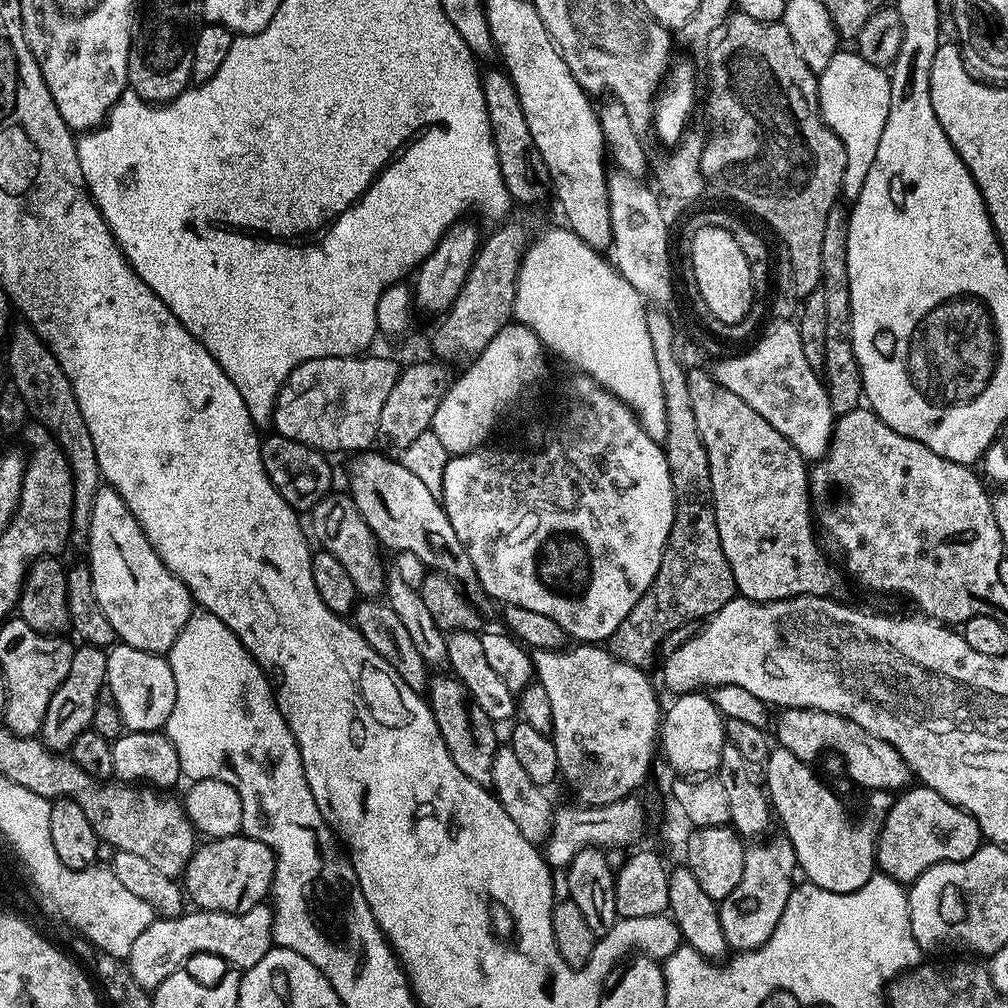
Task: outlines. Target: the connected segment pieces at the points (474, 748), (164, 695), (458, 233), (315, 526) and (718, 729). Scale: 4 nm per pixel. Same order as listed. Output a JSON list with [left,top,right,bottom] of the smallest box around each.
[[426,675,498,785],[108,643,176,732],[412,218,482,317],[310,490,386,598],[658,691,726,778]]

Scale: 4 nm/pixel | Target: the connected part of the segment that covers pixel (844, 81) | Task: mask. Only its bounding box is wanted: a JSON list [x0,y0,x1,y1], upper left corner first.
[818,50,890,201]

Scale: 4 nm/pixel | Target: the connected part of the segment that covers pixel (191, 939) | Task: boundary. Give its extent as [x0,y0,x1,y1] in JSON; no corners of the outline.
[126,902,274,990]

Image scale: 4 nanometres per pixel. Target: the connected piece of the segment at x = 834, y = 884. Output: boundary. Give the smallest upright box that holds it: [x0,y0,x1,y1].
[763,746,894,892]

